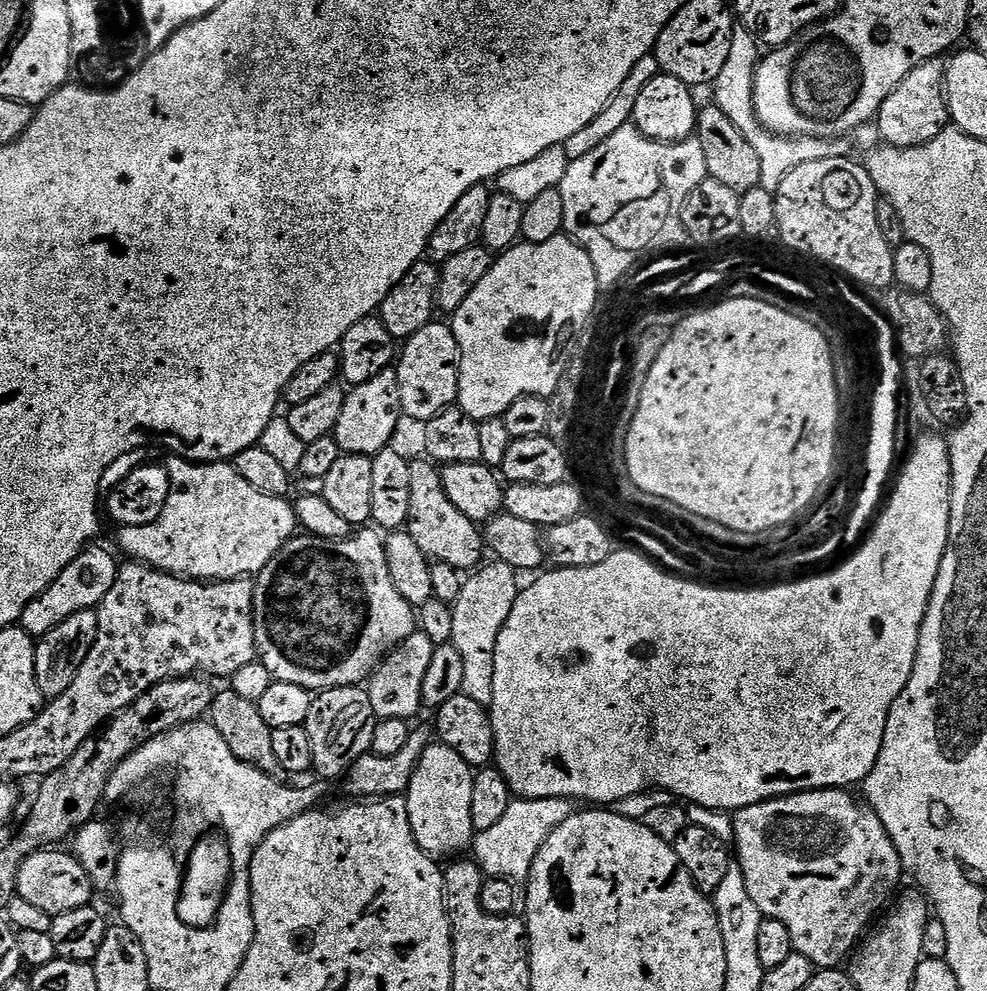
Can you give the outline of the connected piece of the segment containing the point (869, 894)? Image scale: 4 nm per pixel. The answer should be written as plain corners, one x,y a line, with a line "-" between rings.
823,788
822,790
814,790
813,792
799,792
793,796
779,796
777,800
763,800
761,804
746,806
741,812
735,813
732,822
734,856
744,874
746,892
750,894
750,898
754,898
754,906
758,906
758,910
767,919
783,922
786,926
786,930
790,930
793,949
798,954
810,958
810,962
815,964
817,969
820,970
839,969
841,965
843,965
840,963
842,963
844,959
845,963
845,961
853,955
858,941
869,931
868,923
870,923
876,915
879,917
881,913
885,911
886,905
897,895
896,887
900,884
900,876
903,877
905,875
898,850
894,846
890,834
886,834
886,830
882,826
878,814
872,807
869,807
867,803
861,802
861,804
859,804
859,802
851,796
852,794
851,791
842,788

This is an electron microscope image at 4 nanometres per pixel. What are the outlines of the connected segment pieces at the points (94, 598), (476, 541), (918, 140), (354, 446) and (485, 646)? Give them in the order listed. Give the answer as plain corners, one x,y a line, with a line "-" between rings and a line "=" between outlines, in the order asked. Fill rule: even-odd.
89,546
80,552
78,558
74,558
74,562
70,562
70,566
66,566
66,570
62,570
46,590
42,590
30,606
26,606
18,621
19,627
27,630
33,638
39,638
54,630
58,622
66,622
70,614
78,614
87,608
95,609
104,601
106,594
110,594
110,586
114,586
116,581
118,563
106,549
96,547
=
427,458
411,461
410,514
406,531
430,561
461,570
475,569
484,560
483,556
486,556
481,529
473,520
466,518
466,514
462,514
462,510
458,510
454,502
450,502
446,495
446,486
442,486
440,474
441,469
=
943,59
928,60
918,66
900,85
893,90
890,98
882,102
880,113
876,115
874,128
880,131
885,145
890,148
913,148
922,146
949,127
948,91
946,90
946,74
948,65
=
395,367
382,370
382,374
374,374
370,382
355,385
345,395
342,414
338,417
338,426
334,433
341,453
349,456
376,456
393,443
396,427
402,421
400,410
400,391
398,390
398,374
=
497,560
491,562
488,566
483,565
474,573
471,573
463,584
462,592
459,594
451,609
452,618
452,640
451,643
458,650
462,657
462,666
465,667
465,677
462,678
462,694
470,697
484,707
491,707
493,702
494,686
494,650
498,640
498,634
501,633
502,626
510,616
510,610
519,596
520,582
516,570
506,563

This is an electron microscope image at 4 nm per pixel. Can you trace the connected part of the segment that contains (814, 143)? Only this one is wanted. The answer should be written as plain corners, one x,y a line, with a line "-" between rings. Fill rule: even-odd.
736,26
732,29
732,45
730,46
730,58
726,58
726,66
722,66
722,74
714,81
714,102
738,126
738,134
754,146
754,151
758,153
758,163
762,166
762,178
760,187
770,190
773,194
782,186
782,178
794,170
794,166
802,166
802,162
814,162
818,158
830,158
831,156
843,156
846,149
843,143
831,140
815,140
809,136
778,136
774,132
769,132
761,124
756,116
756,107
752,101
752,83
756,77
756,65
758,63
758,41
751,32
743,26

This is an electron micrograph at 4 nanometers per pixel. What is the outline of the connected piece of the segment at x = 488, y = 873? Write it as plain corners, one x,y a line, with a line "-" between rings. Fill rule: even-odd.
562,798
513,799
506,814
490,830
475,833
470,847
471,855
484,871
485,877
513,880
518,886
527,885
538,850
542,850
548,835
558,826
562,826
562,822
566,822
573,811
573,801

